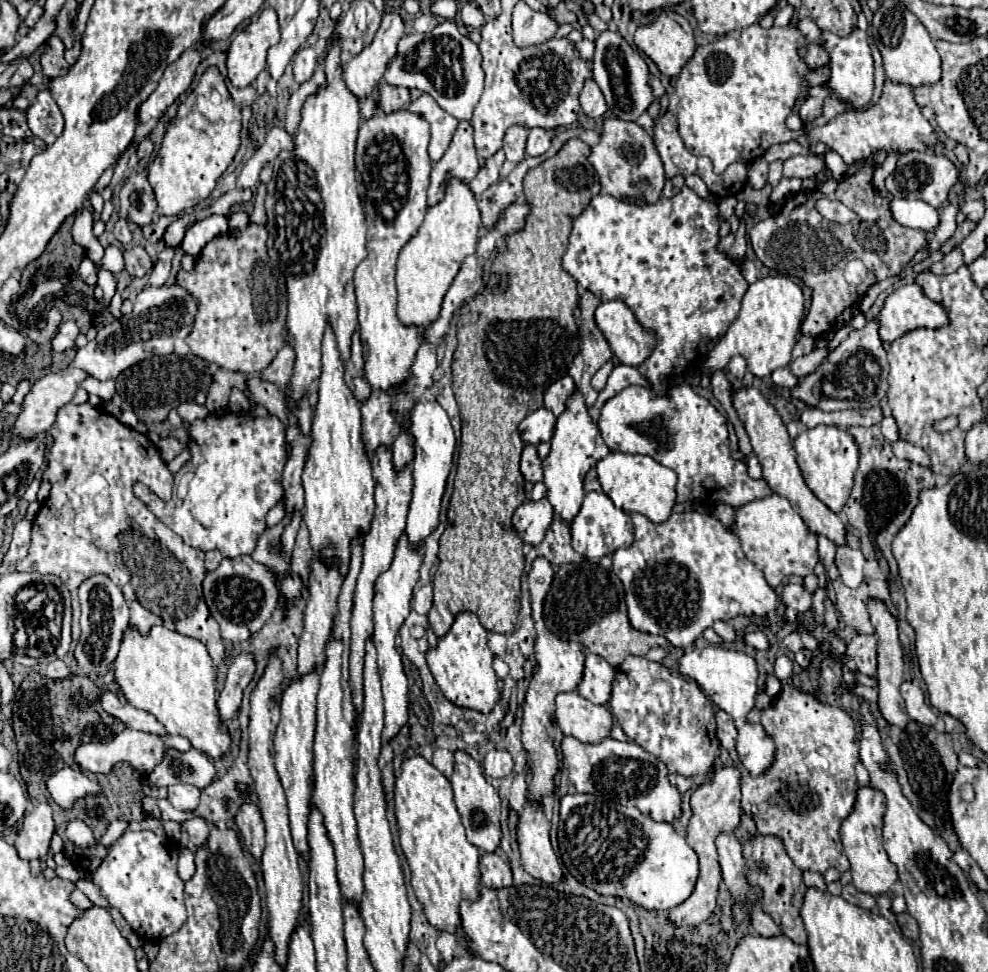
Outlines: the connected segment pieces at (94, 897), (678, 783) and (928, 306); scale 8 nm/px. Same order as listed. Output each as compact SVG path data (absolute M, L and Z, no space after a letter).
M82 879L77 881L76 888L82 891L94 905L103 907L106 910L109 909L109 902L102 896L100 890L93 884L91 880Z
M671 773L671 775L669 775L669 781L673 781L673 785L675 785L681 793L697 787L697 779L695 779L695 777L683 777L683 775L677 775L677 773Z
M917 283L899 287L897 291L893 291L881 313L881 329L879 335L883 341L895 341L903 335L907 335L913 329L941 329L945 325L949 325L949 313L947 309L929 299L923 293L923 287Z

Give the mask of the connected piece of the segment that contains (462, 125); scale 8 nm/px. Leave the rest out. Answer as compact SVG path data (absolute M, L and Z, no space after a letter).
M459 121L459 127L453 135L453 141L447 153L431 171L431 185L427 191L427 205L437 205L449 187L451 179L459 179L461 183L469 183L479 171L477 153L473 147L473 129L469 121Z

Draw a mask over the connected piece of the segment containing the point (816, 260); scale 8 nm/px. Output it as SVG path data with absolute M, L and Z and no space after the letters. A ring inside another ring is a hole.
M869 159L853 175L845 177L837 187L837 193L833 193L833 199L839 199L857 213L855 223L837 225L821 215L809 215L809 195L805 197L805 193L799 193L785 201L777 215L755 223L755 227L749 231L749 239L759 261L763 261L763 265L769 269L781 269L781 265L803 265L803 283L813 289L813 303L801 325L801 333L805 337L819 337L821 333L829 331L835 319L845 309L859 303L873 283L899 275L915 253L927 243L925 231L903 227L893 219L889 211L891 199L881 195L871 183L873 171L875 163ZM851 259L861 259L867 265L867 279L857 287L843 279L845 263Z

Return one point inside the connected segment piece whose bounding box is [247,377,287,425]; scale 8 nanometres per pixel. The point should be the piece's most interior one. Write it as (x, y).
(266, 394)

